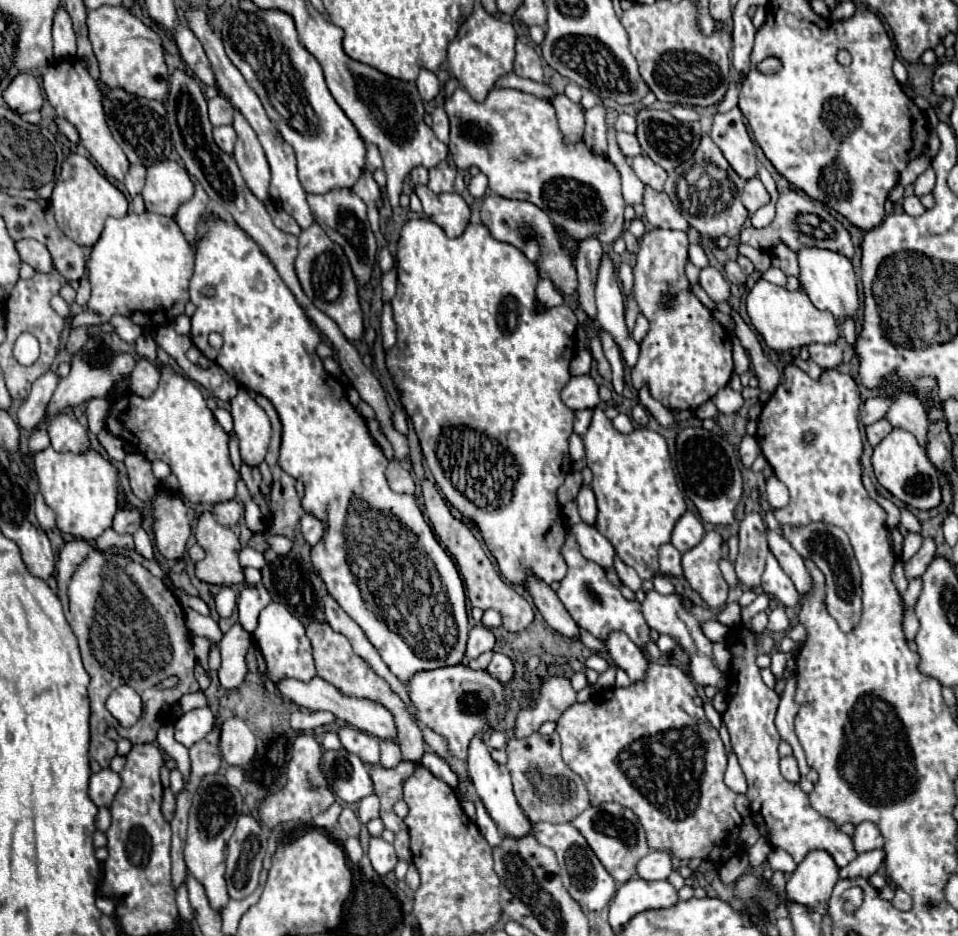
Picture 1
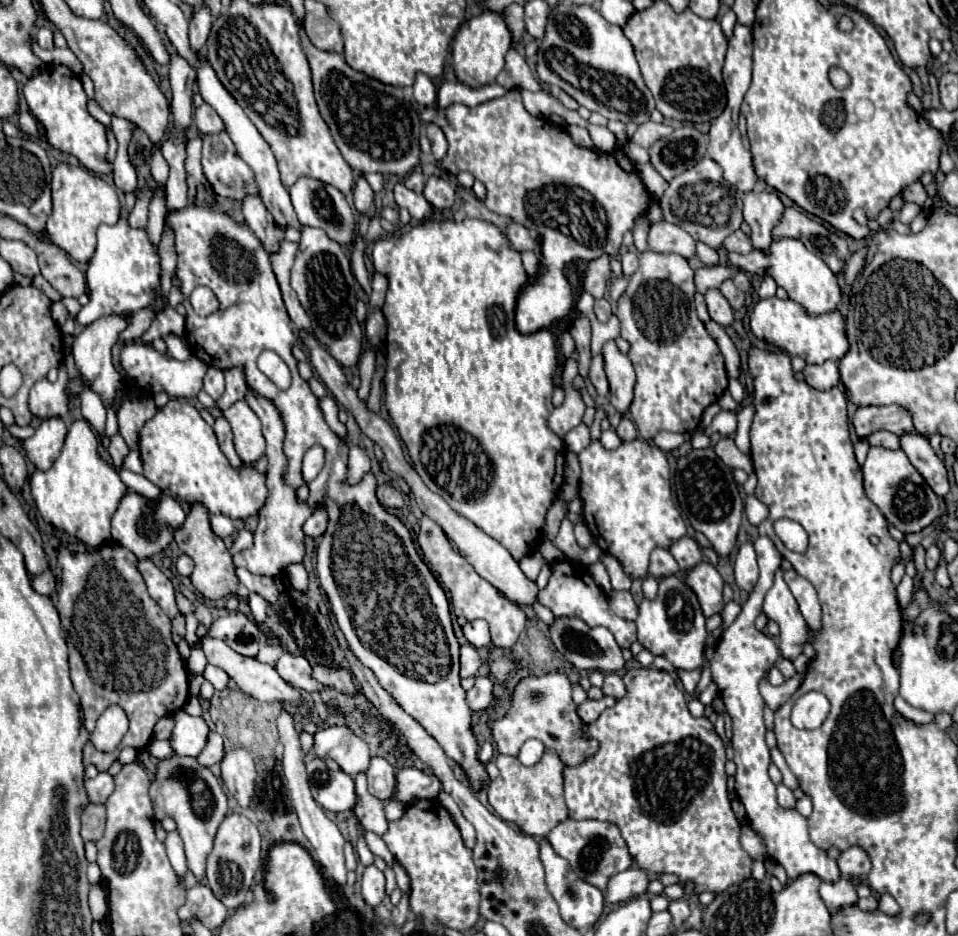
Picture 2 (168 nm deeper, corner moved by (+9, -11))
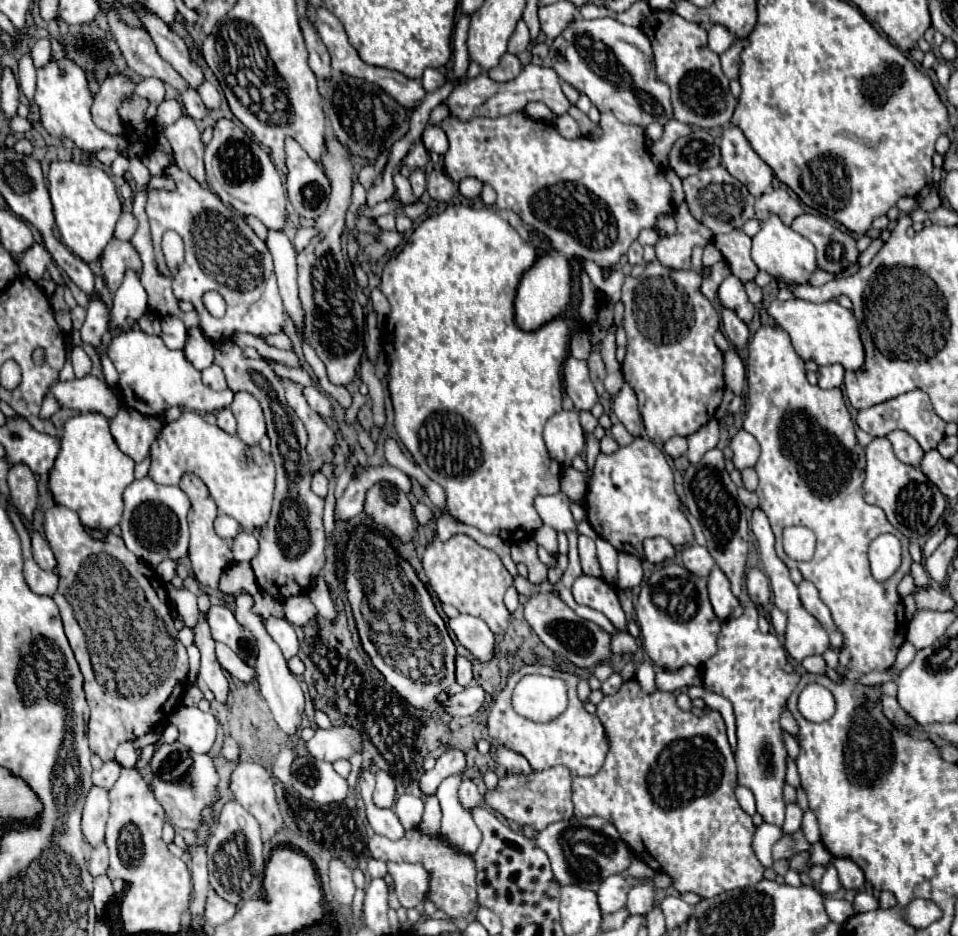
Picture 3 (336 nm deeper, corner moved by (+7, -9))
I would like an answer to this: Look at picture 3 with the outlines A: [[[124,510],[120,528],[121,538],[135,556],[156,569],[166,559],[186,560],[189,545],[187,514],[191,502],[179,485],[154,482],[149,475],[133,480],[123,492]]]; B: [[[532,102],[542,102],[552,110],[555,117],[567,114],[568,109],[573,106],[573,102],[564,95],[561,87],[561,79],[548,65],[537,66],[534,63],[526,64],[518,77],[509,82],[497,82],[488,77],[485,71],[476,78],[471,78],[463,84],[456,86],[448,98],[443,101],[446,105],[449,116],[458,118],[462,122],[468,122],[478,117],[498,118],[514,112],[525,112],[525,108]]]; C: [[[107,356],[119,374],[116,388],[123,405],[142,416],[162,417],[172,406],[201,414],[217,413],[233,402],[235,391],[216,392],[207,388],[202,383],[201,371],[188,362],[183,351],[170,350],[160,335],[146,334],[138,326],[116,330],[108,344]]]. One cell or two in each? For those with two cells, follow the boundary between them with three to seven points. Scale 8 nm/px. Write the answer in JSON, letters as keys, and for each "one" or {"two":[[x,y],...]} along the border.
{"A":"one","B":"one","C":"one"}

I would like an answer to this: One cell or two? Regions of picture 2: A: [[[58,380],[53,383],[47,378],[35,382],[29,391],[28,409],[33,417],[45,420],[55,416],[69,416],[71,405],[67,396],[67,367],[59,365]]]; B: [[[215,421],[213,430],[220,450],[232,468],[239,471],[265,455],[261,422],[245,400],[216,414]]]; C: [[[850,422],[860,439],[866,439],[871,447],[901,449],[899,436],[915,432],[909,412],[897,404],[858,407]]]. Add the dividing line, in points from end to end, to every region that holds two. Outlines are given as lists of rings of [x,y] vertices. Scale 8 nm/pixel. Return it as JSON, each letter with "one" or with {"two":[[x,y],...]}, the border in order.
{"A":"one","B":{"two":[[218,413],[229,424],[234,450],[244,464]]},"C":{"two":[[898,436],[891,431],[880,429],[873,431],[866,438]]}}

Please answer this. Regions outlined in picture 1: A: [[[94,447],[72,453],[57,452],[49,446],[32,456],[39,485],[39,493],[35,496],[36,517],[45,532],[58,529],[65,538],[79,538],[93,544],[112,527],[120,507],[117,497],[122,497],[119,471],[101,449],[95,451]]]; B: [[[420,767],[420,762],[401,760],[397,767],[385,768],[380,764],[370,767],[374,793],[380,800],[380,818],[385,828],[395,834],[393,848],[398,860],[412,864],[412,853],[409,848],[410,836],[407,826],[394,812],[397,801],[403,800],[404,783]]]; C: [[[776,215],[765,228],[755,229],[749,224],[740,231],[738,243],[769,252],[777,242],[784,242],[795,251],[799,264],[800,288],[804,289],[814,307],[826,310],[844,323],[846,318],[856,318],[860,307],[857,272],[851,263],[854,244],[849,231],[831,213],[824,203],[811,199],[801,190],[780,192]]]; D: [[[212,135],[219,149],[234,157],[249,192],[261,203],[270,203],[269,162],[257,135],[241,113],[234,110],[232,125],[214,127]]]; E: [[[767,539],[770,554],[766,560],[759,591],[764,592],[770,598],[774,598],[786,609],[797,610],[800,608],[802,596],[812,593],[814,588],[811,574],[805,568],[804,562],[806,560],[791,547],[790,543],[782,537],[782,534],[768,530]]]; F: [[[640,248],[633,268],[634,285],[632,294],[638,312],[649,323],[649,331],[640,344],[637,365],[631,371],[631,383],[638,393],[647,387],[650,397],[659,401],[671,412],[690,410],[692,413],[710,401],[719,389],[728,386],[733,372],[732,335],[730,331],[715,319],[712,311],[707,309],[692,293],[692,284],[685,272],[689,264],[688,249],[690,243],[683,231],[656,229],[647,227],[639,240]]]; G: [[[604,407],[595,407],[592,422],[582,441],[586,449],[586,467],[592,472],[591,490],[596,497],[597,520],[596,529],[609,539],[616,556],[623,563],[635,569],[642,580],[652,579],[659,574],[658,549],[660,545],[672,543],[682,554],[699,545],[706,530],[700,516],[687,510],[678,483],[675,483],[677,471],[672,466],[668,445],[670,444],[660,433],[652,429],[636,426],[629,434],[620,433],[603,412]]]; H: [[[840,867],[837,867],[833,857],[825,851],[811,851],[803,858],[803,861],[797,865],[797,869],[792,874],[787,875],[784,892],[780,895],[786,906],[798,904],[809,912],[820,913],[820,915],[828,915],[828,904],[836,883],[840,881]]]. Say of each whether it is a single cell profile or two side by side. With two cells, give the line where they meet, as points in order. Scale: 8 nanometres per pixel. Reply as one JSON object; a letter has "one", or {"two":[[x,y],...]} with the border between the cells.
{"A":{"two":[[39,491],[43,502],[55,516],[55,526],[57,528]]},"B":"one","C":{"two":[[795,251],[801,246],[819,246],[843,254],[850,259]]},"D":{"two":[[232,125],[237,136],[233,147],[233,155]]},"E":{"two":[[770,554],[773,555],[780,568],[802,595]]},"F":"one","G":{"two":[[688,510],[674,524],[670,534],[670,541]]},"H":"one"}

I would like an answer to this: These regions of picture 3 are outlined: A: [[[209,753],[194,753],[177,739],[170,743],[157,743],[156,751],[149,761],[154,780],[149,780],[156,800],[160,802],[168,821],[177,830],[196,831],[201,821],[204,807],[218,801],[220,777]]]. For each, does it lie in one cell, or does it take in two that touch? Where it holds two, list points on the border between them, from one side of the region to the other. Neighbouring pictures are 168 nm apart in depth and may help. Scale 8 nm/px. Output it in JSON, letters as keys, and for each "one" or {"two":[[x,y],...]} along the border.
{"A":"one"}

